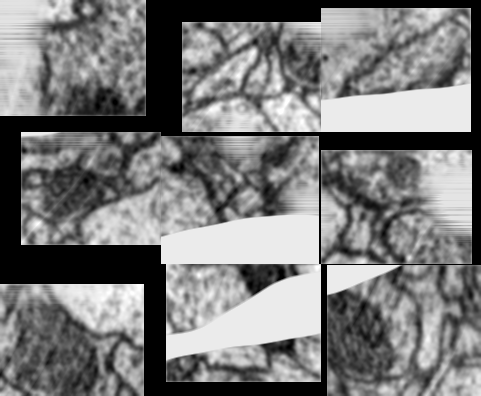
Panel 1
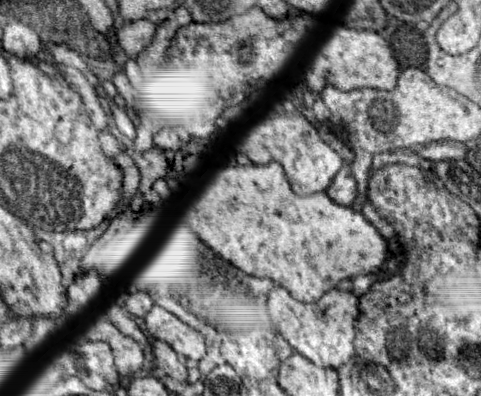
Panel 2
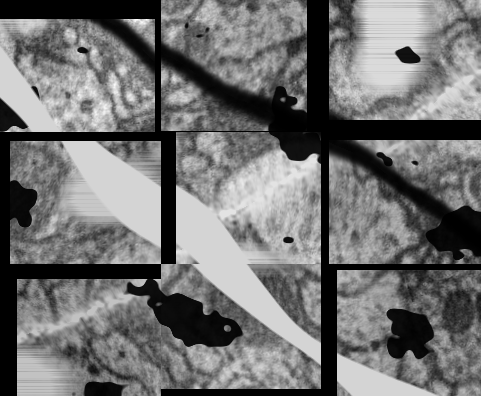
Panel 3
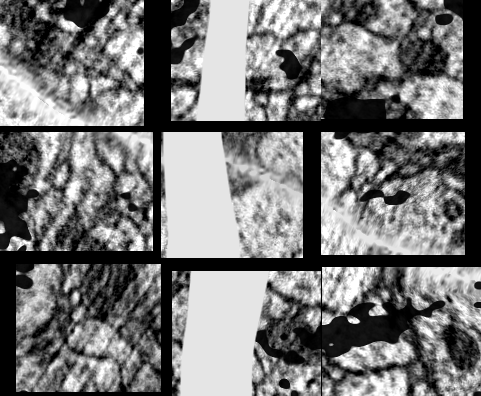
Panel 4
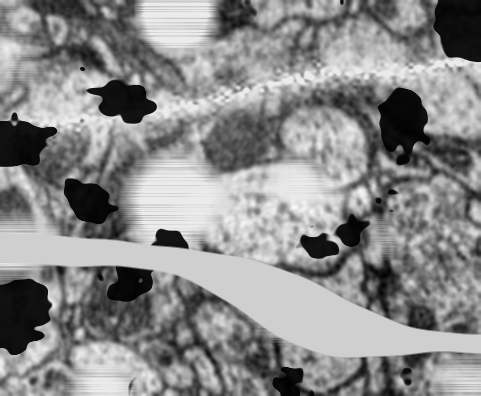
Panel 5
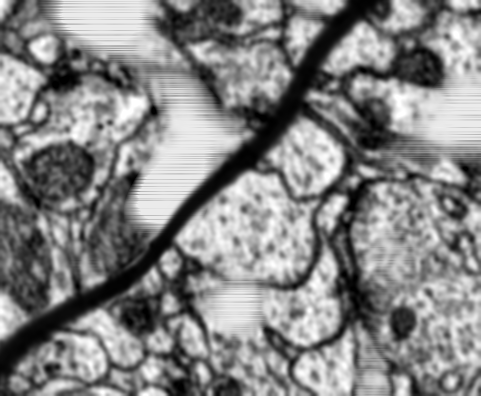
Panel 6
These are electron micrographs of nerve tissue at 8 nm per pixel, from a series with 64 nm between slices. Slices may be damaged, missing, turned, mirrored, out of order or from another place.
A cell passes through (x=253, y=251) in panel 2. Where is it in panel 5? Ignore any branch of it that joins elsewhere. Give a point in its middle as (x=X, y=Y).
(x=271, y=215)

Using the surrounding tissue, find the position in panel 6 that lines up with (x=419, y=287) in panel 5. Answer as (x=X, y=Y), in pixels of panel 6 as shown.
(x=396, y=284)

